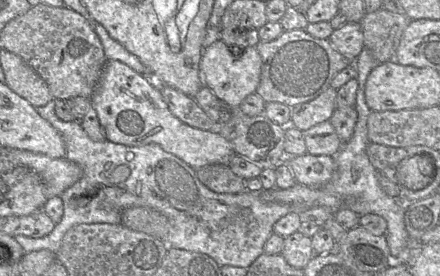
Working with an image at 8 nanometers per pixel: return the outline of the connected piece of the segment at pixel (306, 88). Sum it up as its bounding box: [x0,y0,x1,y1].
[255,29,355,108]

